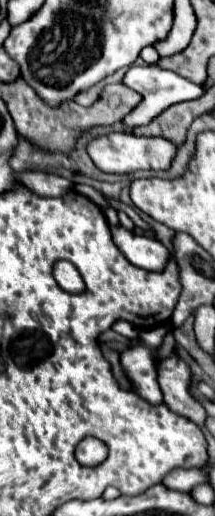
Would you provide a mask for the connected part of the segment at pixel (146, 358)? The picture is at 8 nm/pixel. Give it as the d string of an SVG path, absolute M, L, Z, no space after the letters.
M157 325L153 329L145 329L145 345L131 347L121 353L121 367L129 377L133 391L149 405L163 403L161 389L157 385L153 349L161 343L167 331L169 331L169 325Z

